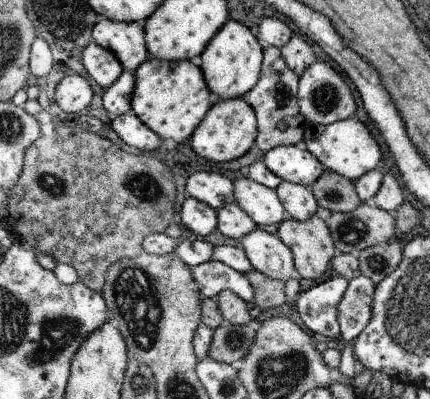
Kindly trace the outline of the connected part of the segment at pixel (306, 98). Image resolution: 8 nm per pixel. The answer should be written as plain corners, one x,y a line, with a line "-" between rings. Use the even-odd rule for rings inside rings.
323,61
314,62
299,76
297,99
301,113
309,124
314,125
329,125
353,117
357,108
350,86
342,79
341,74

